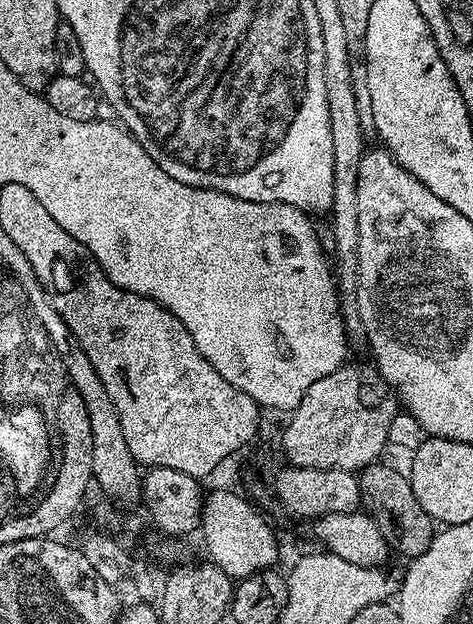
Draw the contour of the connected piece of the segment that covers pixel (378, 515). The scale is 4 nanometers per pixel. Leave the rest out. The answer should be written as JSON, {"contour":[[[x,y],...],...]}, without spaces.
{"contour":[[[377,462],[360,473],[359,483],[364,511],[373,517],[390,549],[396,555],[398,552],[405,556],[404,558],[423,554],[423,550],[427,550],[427,546],[433,541],[435,524],[429,519],[423,506],[419,506],[408,475],[397,476],[395,469],[384,468],[381,462]]]}

